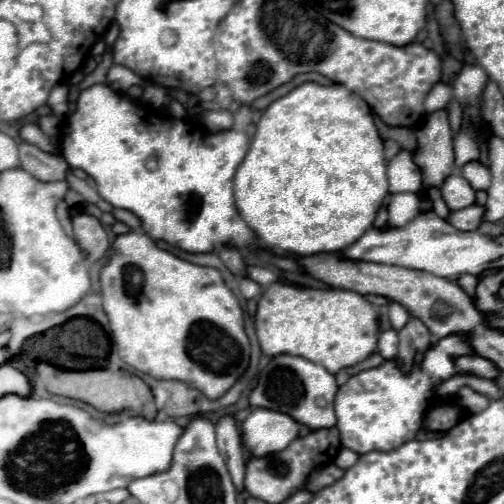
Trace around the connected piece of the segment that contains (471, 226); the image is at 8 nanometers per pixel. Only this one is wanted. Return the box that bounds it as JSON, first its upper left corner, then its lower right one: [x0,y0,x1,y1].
[448,203,486,231]

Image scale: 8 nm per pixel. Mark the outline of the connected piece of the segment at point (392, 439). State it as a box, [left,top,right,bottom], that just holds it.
[334,333,476,455]

